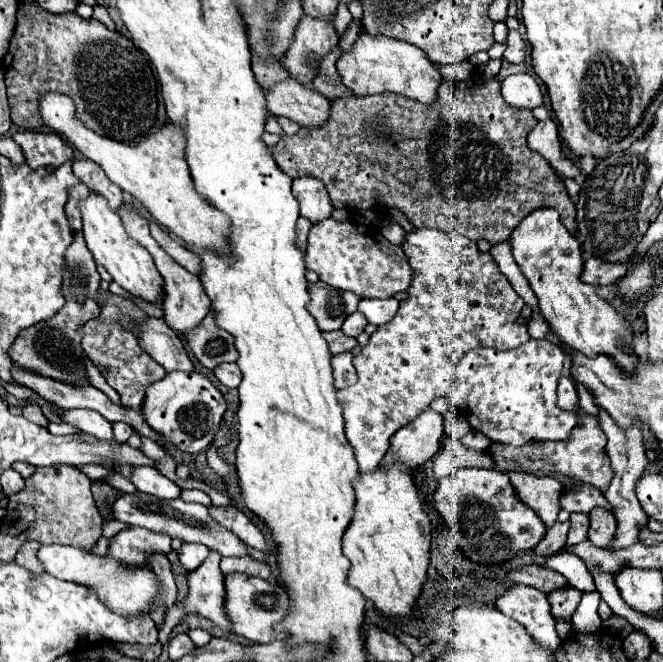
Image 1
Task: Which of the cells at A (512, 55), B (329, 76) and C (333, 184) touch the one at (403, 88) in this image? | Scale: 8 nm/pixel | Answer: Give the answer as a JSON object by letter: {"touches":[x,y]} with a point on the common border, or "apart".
{"A":"apart","B":{"touches":[340,75]},"C":{"touches":[401,95]}}

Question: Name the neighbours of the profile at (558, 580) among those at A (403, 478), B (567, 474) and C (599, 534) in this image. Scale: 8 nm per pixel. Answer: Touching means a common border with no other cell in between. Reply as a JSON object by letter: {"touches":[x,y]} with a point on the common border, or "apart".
{"A":"apart","B":"apart","C":"apart"}

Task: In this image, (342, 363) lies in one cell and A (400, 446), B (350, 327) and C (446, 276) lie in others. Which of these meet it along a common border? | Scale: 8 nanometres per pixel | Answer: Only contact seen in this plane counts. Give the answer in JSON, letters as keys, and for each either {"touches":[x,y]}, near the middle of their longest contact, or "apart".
{"A":"apart","B":"apart","C":{"touches":[356,374]}}

